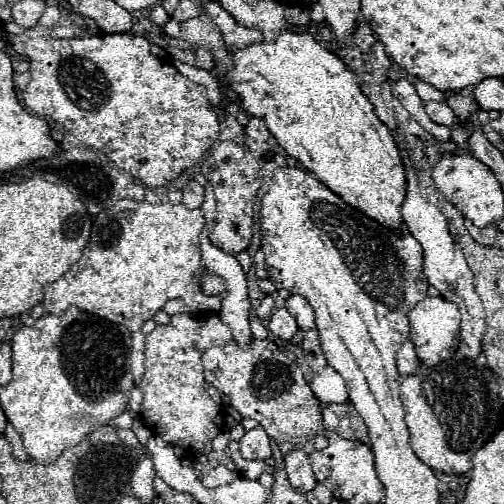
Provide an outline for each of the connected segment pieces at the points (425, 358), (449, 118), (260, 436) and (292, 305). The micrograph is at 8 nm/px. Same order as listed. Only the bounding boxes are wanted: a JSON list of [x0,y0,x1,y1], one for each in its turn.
[[408,296,460,366],[426,102,456,124],[240,426,272,460],[286,296,316,332]]

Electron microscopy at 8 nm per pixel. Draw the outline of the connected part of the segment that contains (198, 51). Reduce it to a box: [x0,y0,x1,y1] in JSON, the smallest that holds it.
[194,48,216,70]

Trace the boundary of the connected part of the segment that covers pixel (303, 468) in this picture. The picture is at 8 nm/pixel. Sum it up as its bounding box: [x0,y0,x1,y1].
[286,450,318,492]

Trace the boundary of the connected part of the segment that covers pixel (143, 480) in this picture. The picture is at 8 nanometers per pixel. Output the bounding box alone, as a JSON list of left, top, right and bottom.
[130,456,154,500]

